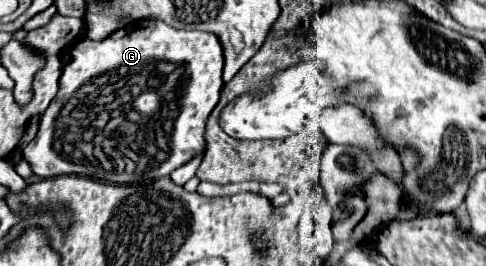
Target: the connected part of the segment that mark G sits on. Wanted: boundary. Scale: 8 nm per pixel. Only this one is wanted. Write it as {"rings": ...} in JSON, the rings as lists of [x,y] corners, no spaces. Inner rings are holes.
{"rings":[[[152,23],[142,29],[128,25],[100,43],[82,39],[72,49],[70,63],[62,69],[58,95],[42,113],[36,139],[26,146],[22,156],[30,163],[32,173],[42,179],[84,175],[130,185],[142,179],[166,177],[204,153],[206,123],[224,85],[222,67],[222,47],[214,35],[176,31],[166,23]],[[94,79],[100,83],[92,85]],[[118,79],[126,83],[118,83]],[[118,105],[124,105],[124,109],[128,105],[128,111],[140,117],[138,125],[118,123],[122,115],[108,115]],[[96,117],[98,121],[114,121],[114,141],[106,139],[110,125],[92,125]]]}

